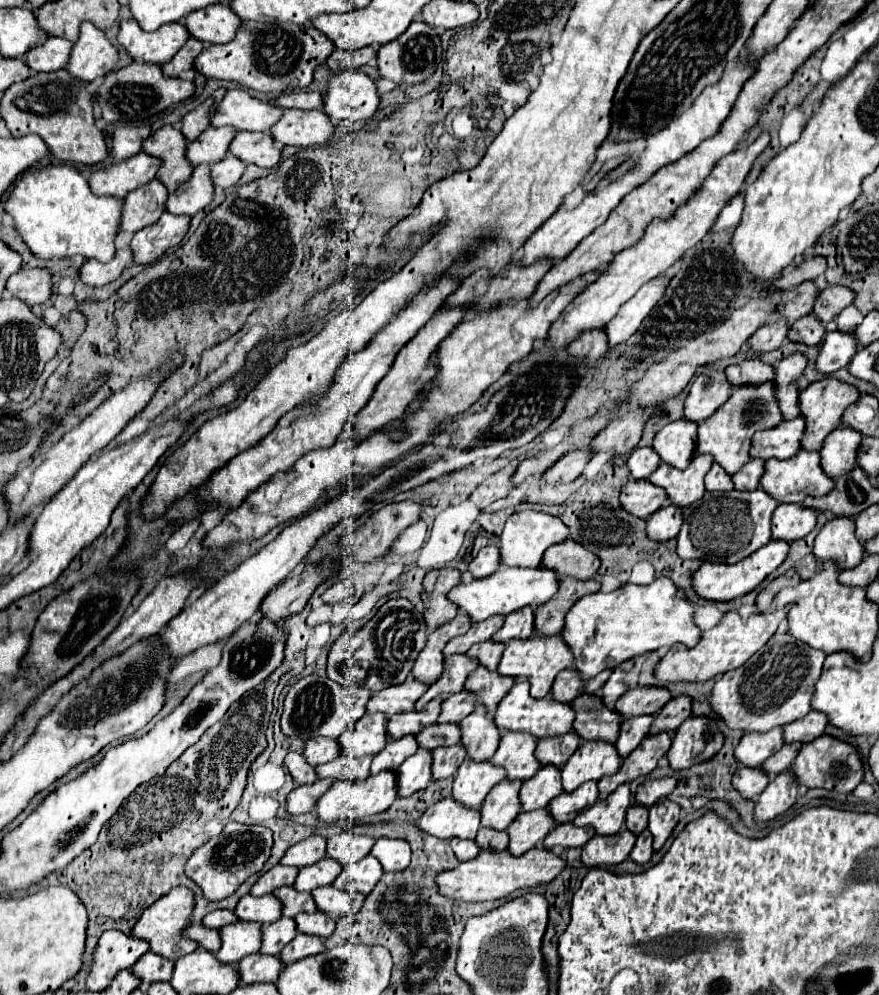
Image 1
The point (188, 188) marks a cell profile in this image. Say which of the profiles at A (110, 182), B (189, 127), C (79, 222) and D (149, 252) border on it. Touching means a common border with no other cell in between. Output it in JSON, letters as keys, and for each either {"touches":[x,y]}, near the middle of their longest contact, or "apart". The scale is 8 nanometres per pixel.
{"A":"apart","B":"apart","C":"apart","D":{"touches":[176,214]}}

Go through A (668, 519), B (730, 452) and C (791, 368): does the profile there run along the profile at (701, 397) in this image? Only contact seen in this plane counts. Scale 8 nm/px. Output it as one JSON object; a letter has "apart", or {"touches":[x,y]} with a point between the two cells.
{"A":"apart","B":{"touches":[718,408]},"C":"apart"}

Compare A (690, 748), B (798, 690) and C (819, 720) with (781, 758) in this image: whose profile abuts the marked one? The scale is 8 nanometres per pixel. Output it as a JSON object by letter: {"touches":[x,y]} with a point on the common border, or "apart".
{"A":"apart","B":"apart","C":{"touches":[794,741]}}

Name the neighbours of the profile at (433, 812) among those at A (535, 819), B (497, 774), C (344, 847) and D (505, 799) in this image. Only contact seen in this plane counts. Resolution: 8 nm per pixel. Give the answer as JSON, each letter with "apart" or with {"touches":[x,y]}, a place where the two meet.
{"A":"apart","B":{"touches":[462,804]},"C":"apart","D":{"touches":[479,818]}}

